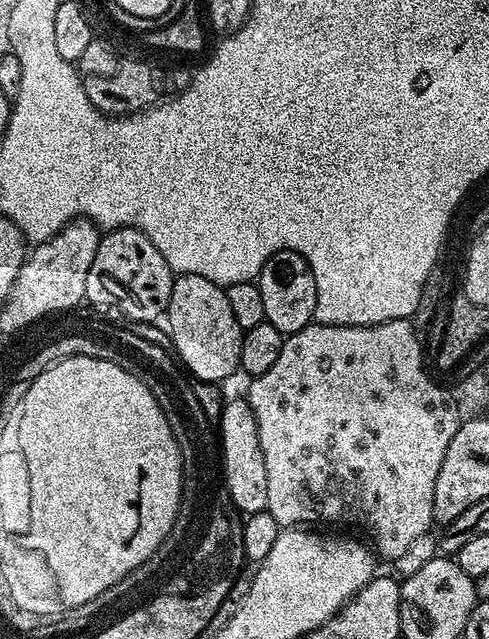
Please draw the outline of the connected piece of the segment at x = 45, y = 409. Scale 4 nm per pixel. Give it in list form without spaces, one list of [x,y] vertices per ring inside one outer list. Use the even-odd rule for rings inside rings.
[[[70,356],[69,359],[63,359],[61,363],[56,363],[51,373],[42,373],[38,381],[33,381],[29,385],[21,407],[22,421],[19,422],[18,426],[18,445],[22,445],[22,457],[26,457],[26,469],[30,469],[34,542],[36,547],[40,547],[40,551],[44,551],[44,555],[48,555],[48,563],[52,566],[52,571],[56,571],[56,579],[60,583],[60,591],[64,591],[64,599],[68,599],[68,603],[84,603],[84,599],[92,599],[92,595],[96,595],[96,590],[104,591],[104,587],[108,587],[108,583],[116,583],[116,579],[120,579],[120,575],[124,575],[124,571],[128,571],[128,567],[136,567],[136,563],[140,563],[140,559],[144,559],[144,555],[148,555],[148,551],[152,551],[152,547],[156,547],[156,543],[160,543],[160,539],[164,539],[164,531],[168,531],[168,529],[156,529],[156,527],[158,527],[160,521],[166,521],[164,527],[168,527],[170,513],[176,511],[176,494],[183,491],[183,459],[180,456],[178,441],[175,440],[174,433],[171,432],[170,425],[167,424],[166,417],[163,416],[158,401],[154,399],[154,393],[147,388],[147,385],[140,381],[138,377],[132,376],[126,369],[119,368],[118,365],[98,357]]]

